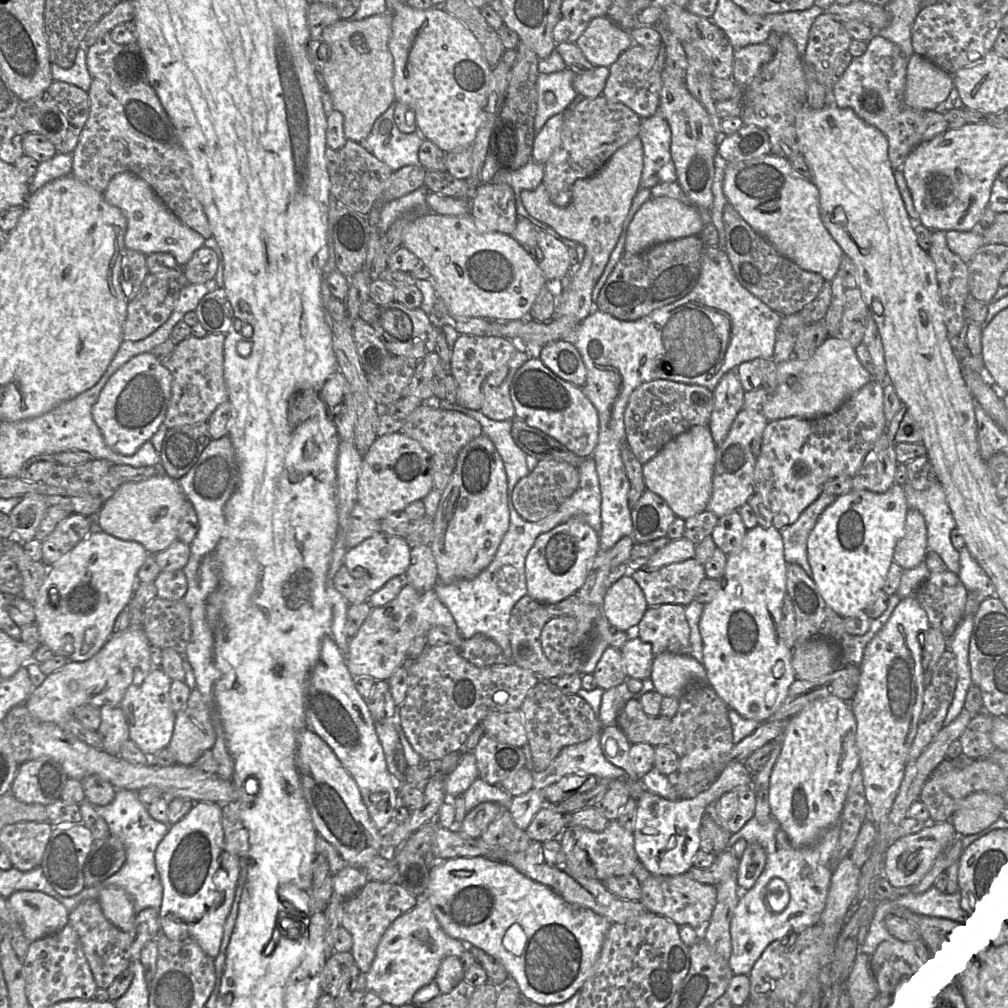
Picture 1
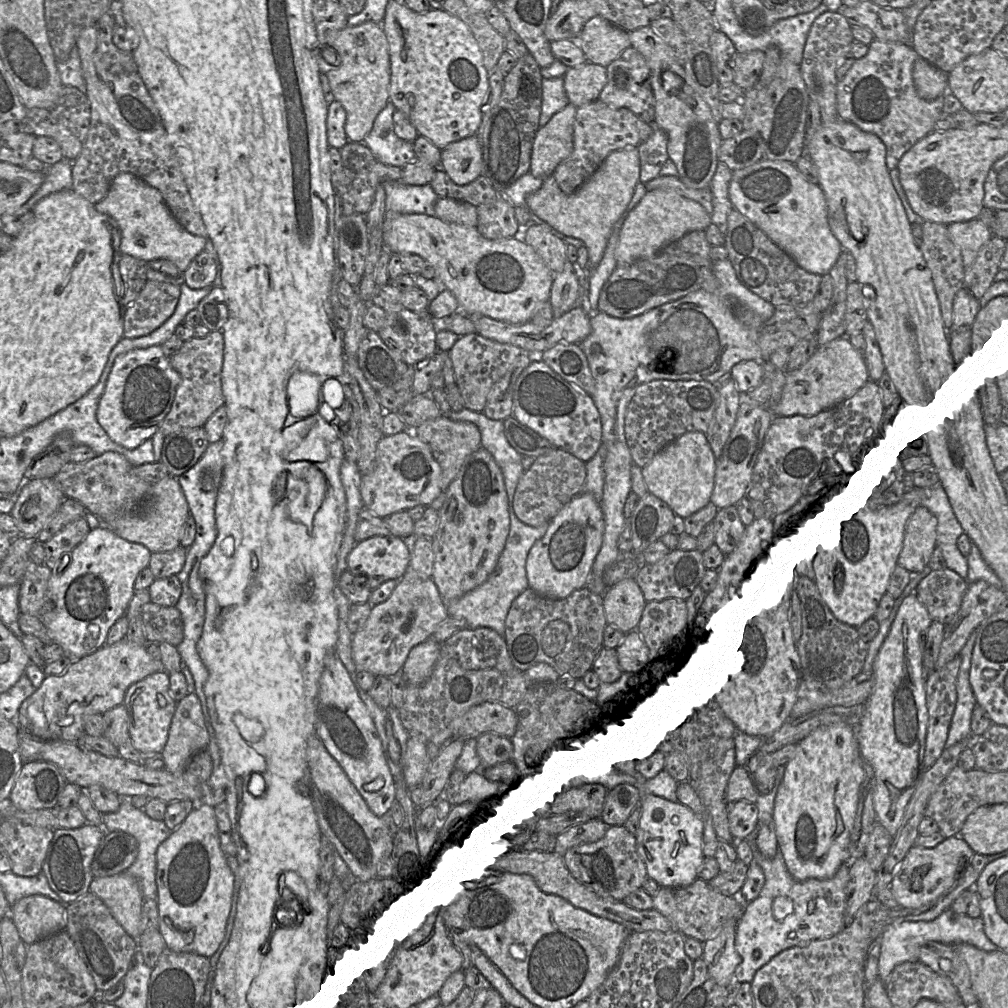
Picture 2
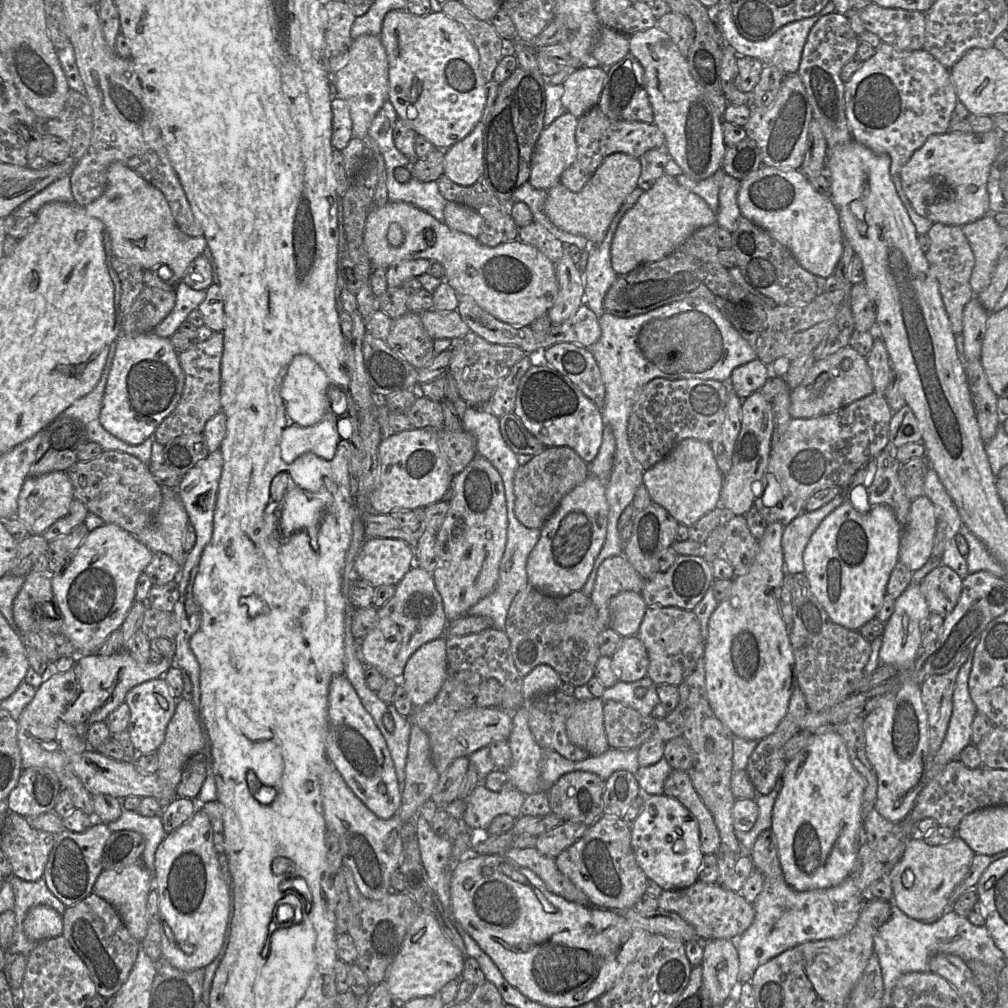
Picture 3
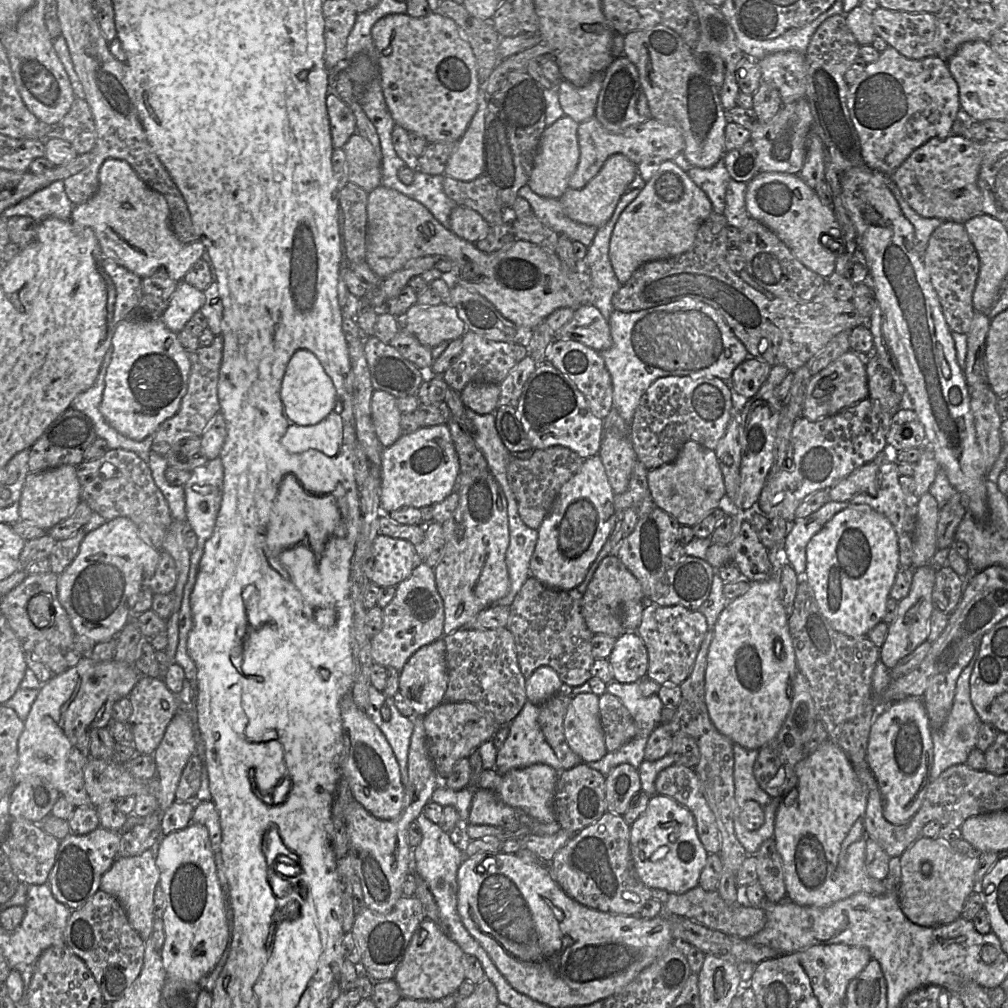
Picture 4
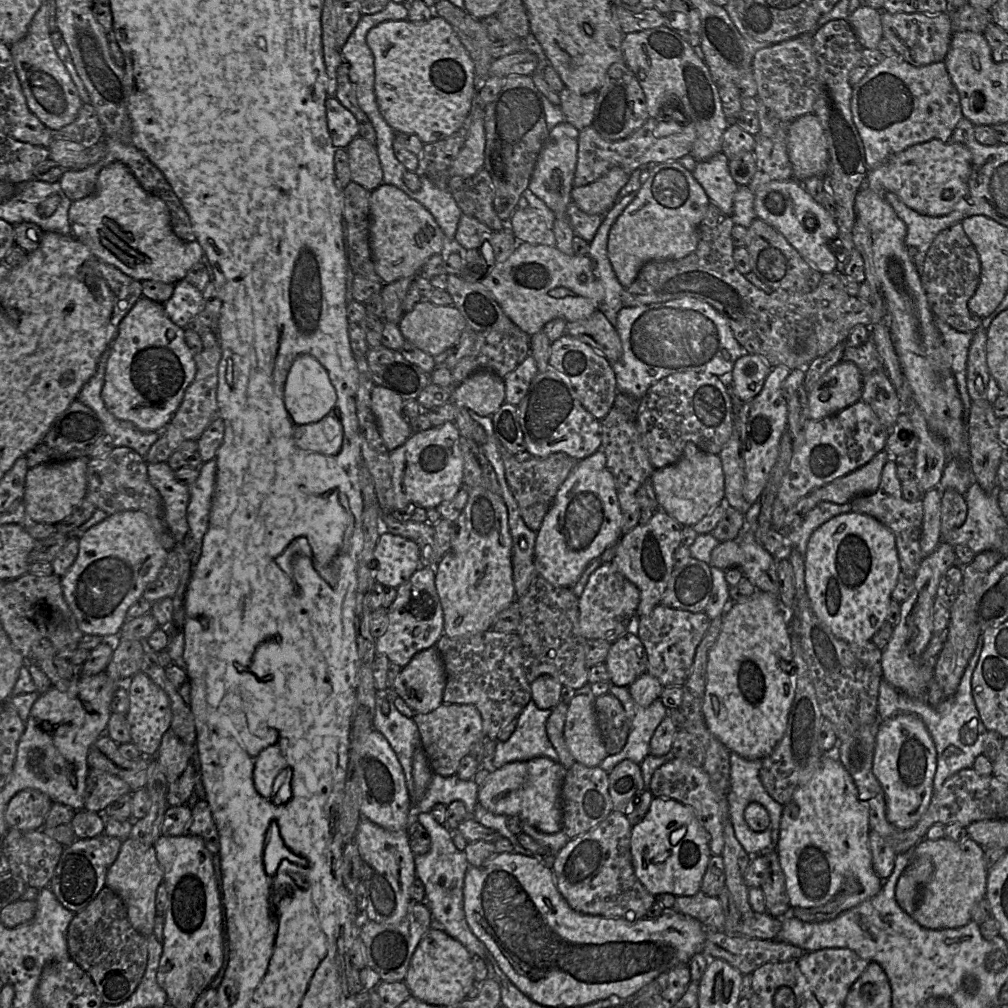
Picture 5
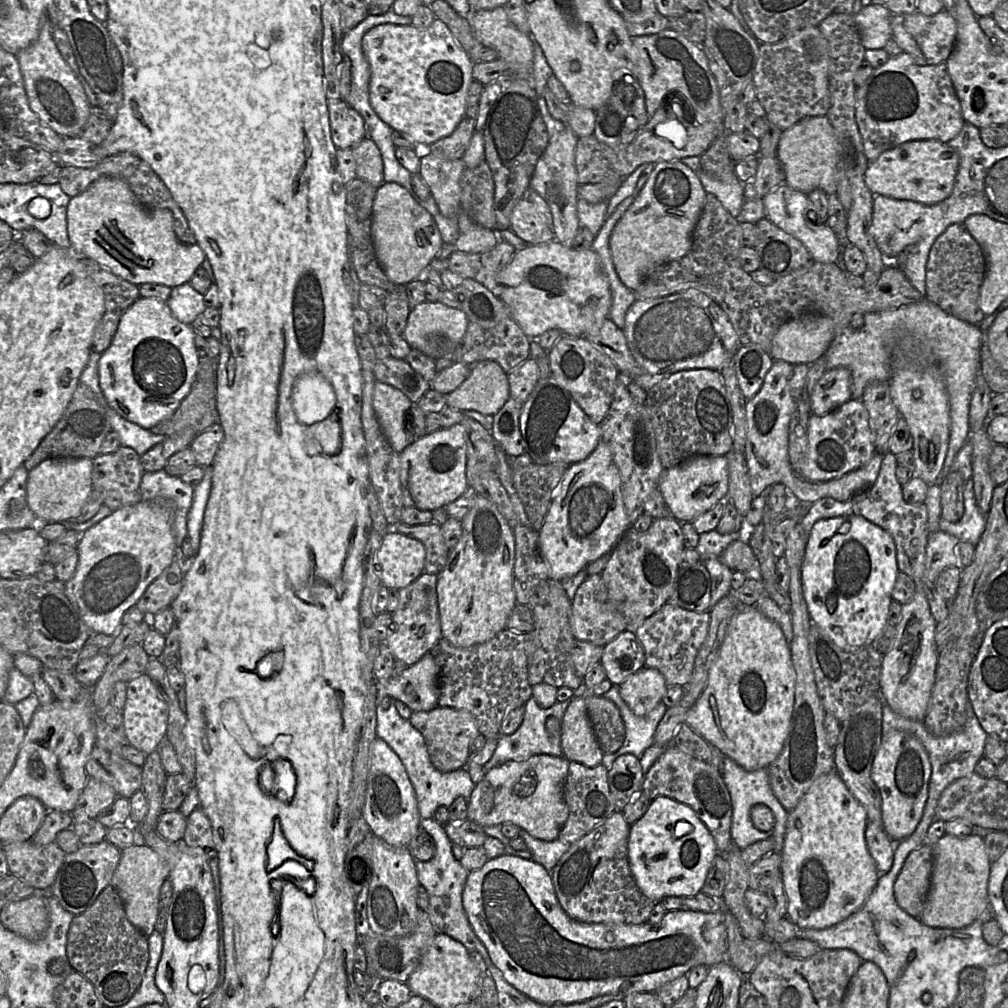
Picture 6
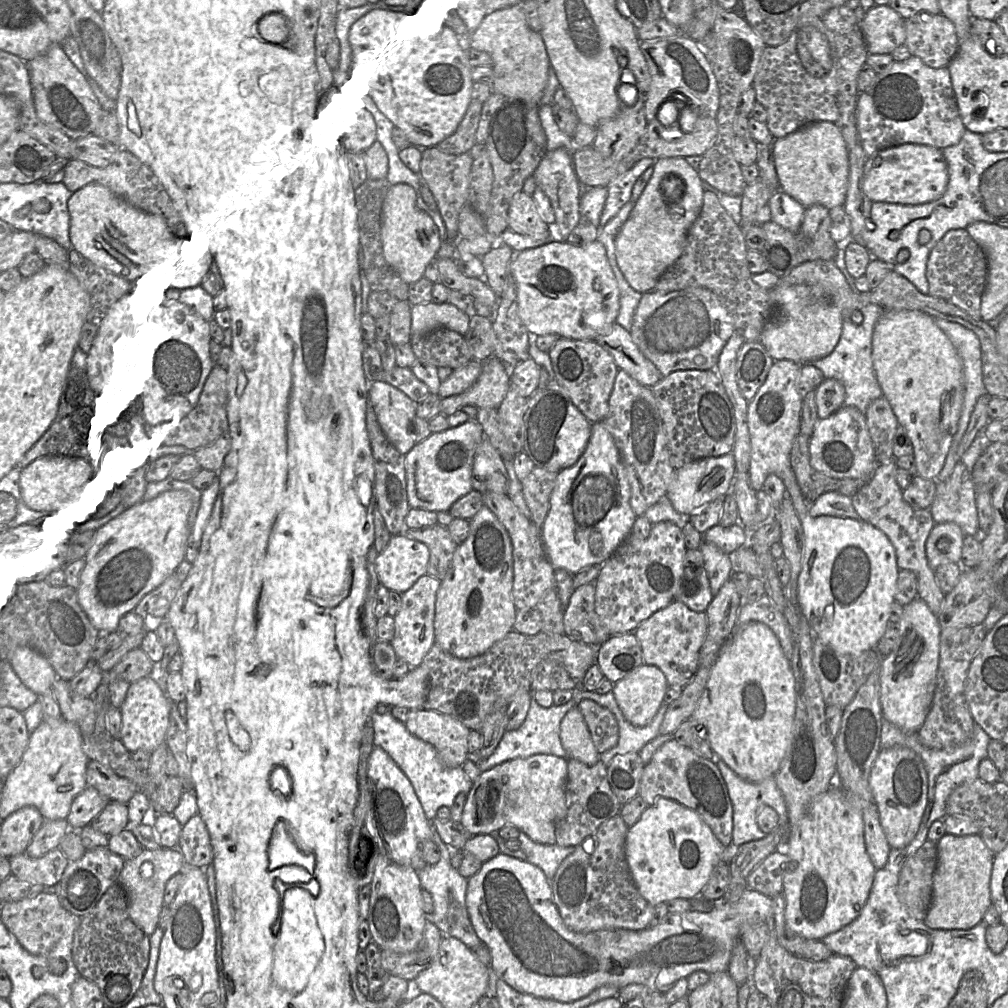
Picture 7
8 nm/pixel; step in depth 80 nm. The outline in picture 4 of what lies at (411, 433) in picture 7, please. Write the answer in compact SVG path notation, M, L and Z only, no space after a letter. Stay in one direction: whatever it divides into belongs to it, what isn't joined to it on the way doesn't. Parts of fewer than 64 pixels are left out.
M374 390L371 400L372 420L376 435L384 448L393 445L402 435L397 398L393 395Z

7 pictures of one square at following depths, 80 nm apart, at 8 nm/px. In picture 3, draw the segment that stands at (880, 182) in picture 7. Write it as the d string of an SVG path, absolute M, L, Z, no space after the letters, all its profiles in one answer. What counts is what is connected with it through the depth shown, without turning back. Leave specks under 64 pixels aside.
M994 129L985 133L954 131L929 136L898 172L902 191L914 211L933 224L960 227L990 213L987 181L991 165L1001 150L1003 135L1004 132Z

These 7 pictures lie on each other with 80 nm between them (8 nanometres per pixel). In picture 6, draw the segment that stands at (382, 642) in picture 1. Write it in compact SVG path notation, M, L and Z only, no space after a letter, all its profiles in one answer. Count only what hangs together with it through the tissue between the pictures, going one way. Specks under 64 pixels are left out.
M424 571L407 587L398 590L398 606L391 614L392 630L382 644L388 647L395 660L403 662L406 667L418 662L442 638L437 602L437 578L438 575Z

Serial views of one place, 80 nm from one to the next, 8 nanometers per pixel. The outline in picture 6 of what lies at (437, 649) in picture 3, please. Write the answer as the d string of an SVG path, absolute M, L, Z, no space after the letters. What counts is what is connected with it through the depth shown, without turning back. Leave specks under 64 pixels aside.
M430 652L426 653L418 662L406 667L402 674L389 679L385 683L377 683L377 704L380 699L390 697L399 700L413 712L430 711L438 707L439 698L439 667Z

